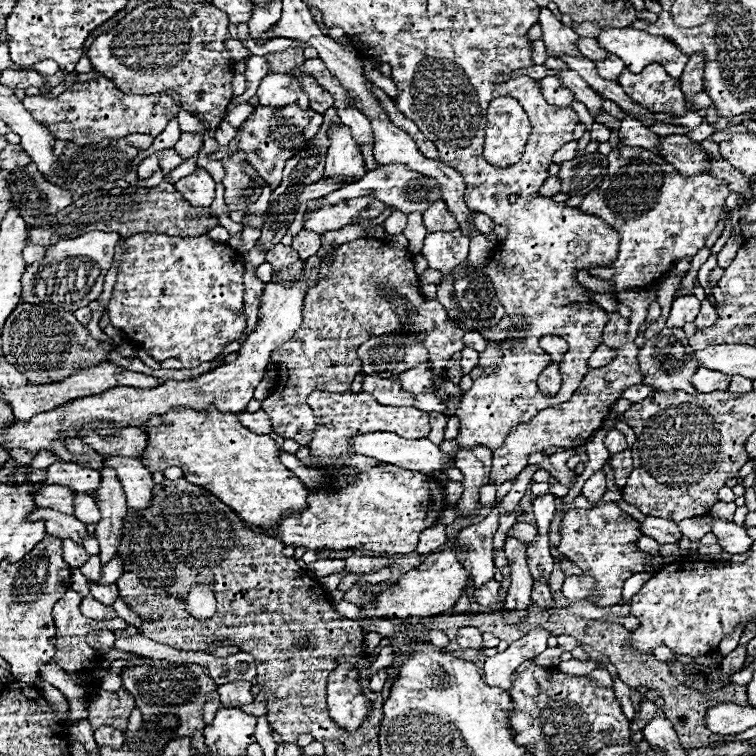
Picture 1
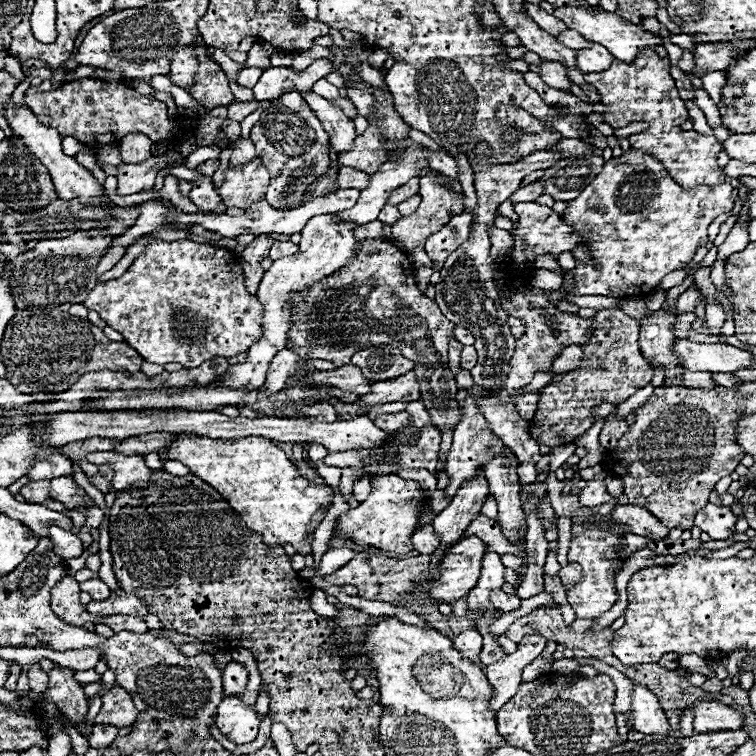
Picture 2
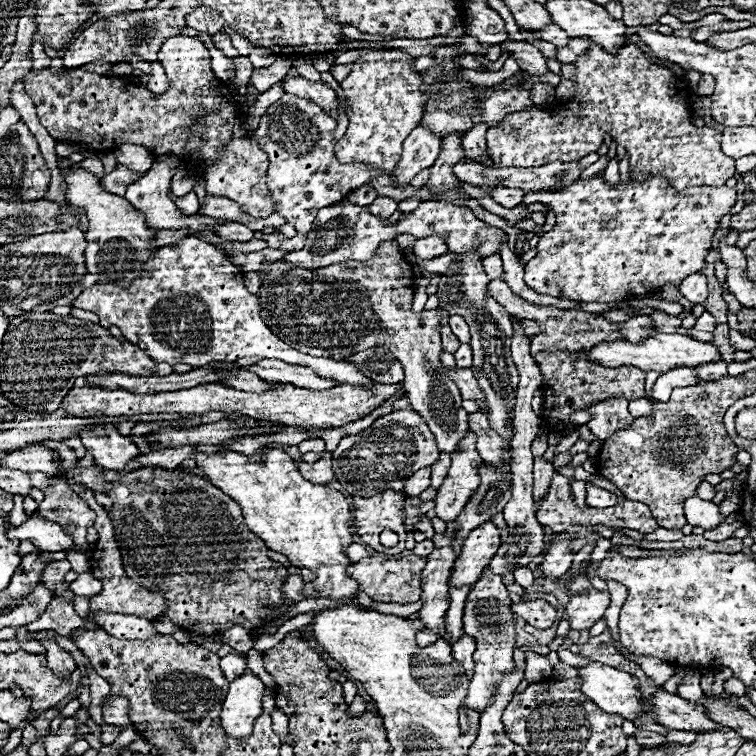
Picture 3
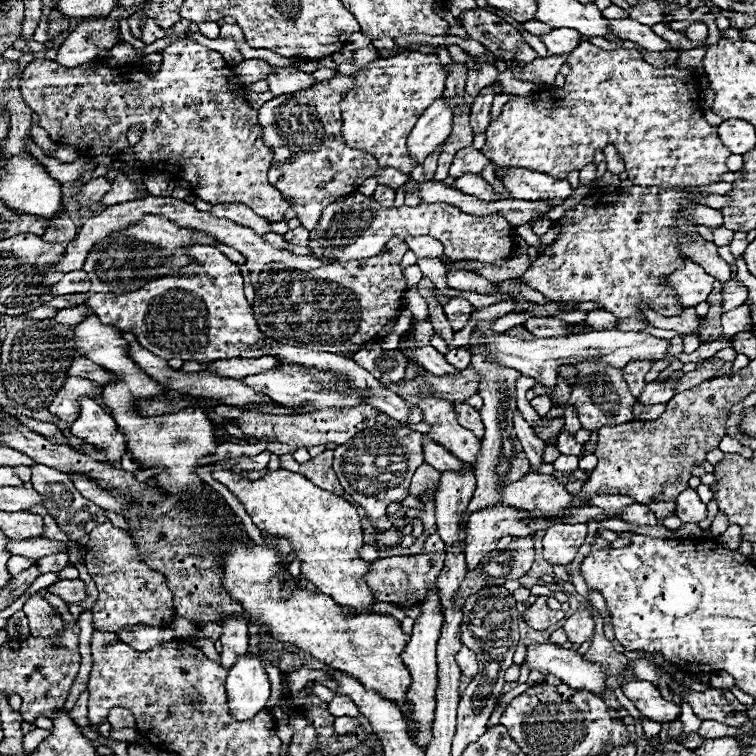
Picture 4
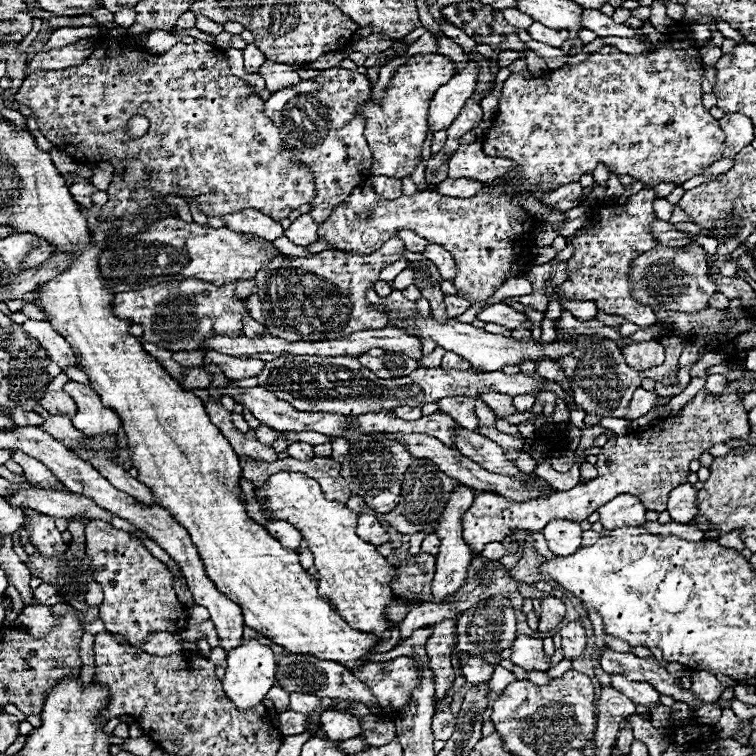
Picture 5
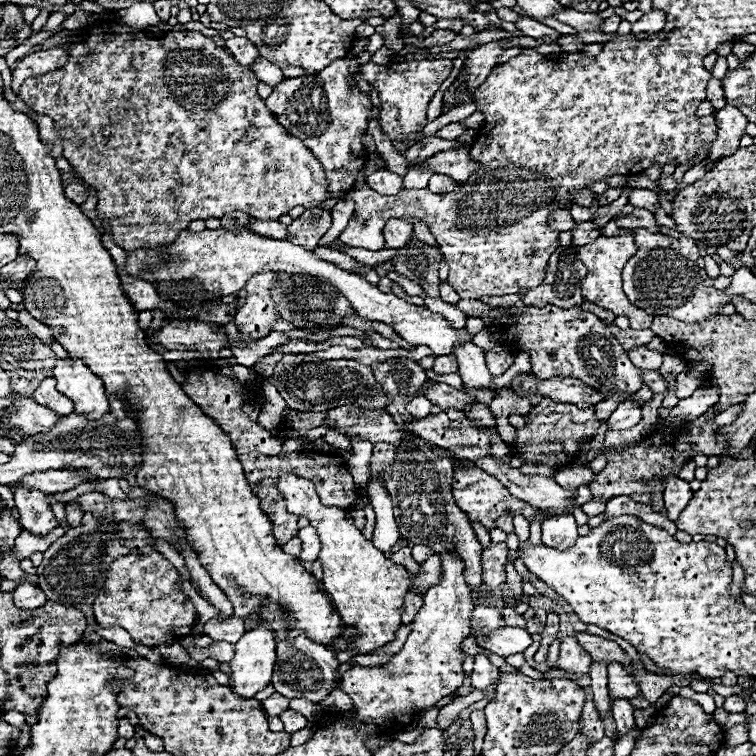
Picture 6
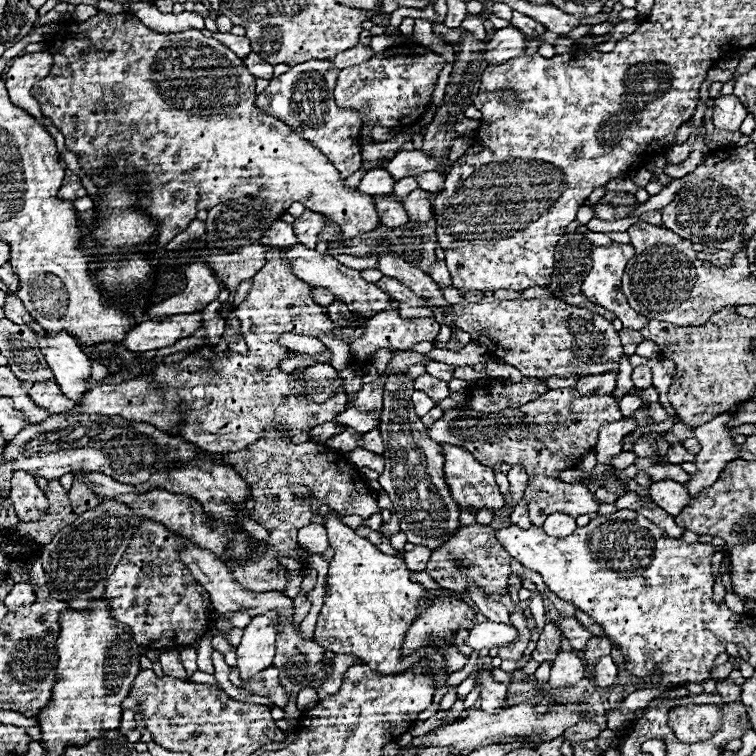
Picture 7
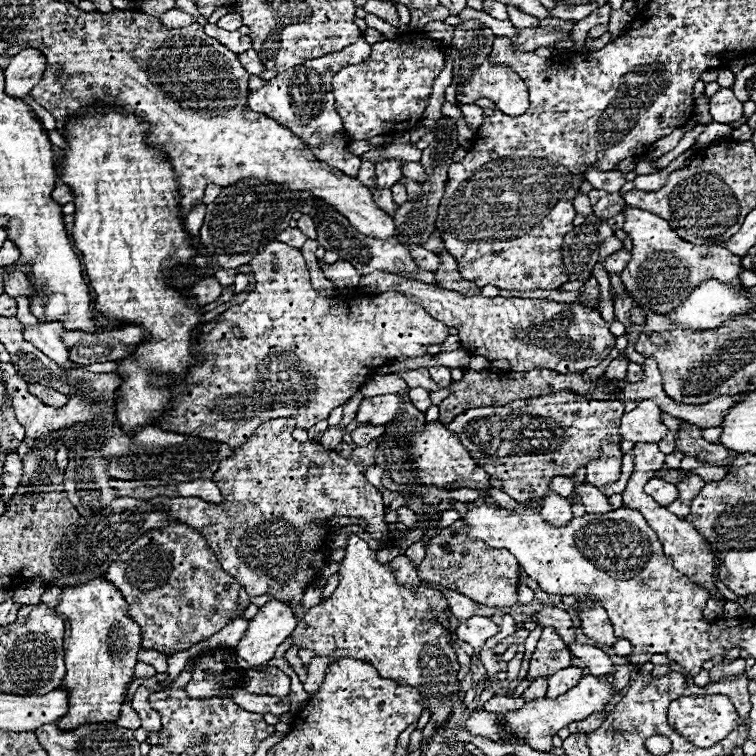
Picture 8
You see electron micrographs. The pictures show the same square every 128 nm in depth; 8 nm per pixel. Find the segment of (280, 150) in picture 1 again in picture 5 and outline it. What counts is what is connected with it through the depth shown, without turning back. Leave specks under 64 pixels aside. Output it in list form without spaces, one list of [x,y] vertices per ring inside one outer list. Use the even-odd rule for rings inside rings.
[[[330,68],[320,70],[312,80],[282,88],[266,100],[268,118],[280,128],[286,146],[296,150],[296,158],[306,162],[316,178],[316,198],[312,200],[312,218],[324,222],[332,208],[360,184],[370,178],[372,154],[364,138],[364,116],[360,106],[372,98],[372,84],[356,70]]]

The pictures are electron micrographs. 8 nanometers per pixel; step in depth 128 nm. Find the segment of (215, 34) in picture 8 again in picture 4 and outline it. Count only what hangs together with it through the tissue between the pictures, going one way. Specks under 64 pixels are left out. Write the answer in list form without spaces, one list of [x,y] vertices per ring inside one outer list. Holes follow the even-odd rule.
[[[260,58],[244,60],[244,62],[240,62],[240,64],[234,68],[236,76],[240,78],[240,82],[242,82],[244,86],[250,86],[250,84],[254,84],[254,82],[258,82],[258,80],[264,80],[272,70],[274,70],[274,66],[270,66],[266,60],[260,60]]]

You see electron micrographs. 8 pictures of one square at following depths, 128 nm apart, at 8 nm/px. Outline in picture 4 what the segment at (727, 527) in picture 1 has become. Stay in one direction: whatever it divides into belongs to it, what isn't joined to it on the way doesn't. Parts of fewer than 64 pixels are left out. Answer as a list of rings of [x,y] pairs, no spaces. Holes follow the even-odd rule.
[[[688,488],[676,498],[676,516],[682,522],[700,522],[706,518],[706,504],[698,498],[696,490]]]

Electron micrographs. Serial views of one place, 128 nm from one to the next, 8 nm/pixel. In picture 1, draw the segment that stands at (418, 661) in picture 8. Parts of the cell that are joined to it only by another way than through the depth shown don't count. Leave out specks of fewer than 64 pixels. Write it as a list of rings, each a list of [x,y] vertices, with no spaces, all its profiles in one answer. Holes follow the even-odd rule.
[[[176,408],[170,410],[164,416],[152,416],[146,424],[148,434],[148,448],[140,458],[144,458],[144,464],[148,470],[166,470],[168,466],[180,466],[186,472],[186,480],[198,486],[204,486],[208,492],[216,494],[226,506],[230,506],[244,522],[258,526],[262,530],[274,530],[278,528],[280,520],[290,514],[300,514],[308,508],[308,488],[280,462],[278,458],[278,446],[268,434],[254,434],[248,428],[244,428],[236,414],[232,412],[216,412],[216,410],[188,410],[188,408]]]

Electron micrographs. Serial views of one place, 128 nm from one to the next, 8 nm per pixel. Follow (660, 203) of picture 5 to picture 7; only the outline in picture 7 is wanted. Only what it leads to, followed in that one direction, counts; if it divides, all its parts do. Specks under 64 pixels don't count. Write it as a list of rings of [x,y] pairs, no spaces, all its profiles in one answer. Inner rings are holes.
[[[620,176],[620,178],[610,180],[604,185],[604,188],[606,191],[622,191],[628,192],[628,194],[634,194],[638,186],[636,186],[636,184],[634,184],[630,178],[626,178],[626,176],[622,178],[622,176]]]

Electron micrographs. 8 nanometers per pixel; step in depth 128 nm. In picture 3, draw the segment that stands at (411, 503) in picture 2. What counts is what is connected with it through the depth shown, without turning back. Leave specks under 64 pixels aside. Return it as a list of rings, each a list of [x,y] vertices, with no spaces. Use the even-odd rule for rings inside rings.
[[[382,490],[372,498],[356,498],[354,504],[354,530],[362,540],[372,546],[376,552],[384,554],[400,554],[404,552],[406,528],[402,524],[404,496],[394,490]],[[382,530],[392,530],[398,534],[400,542],[394,548],[386,548],[380,544],[378,534]]]

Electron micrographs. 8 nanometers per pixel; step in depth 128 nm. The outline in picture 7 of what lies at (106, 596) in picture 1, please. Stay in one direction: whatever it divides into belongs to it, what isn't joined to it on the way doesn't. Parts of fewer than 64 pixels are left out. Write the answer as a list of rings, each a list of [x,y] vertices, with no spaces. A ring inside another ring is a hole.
[[[22,582],[22,584],[14,584],[12,592],[10,592],[10,594],[6,596],[6,600],[4,600],[4,606],[14,612],[14,610],[18,610],[20,606],[30,606],[32,602],[36,602],[36,596],[34,596],[30,584],[28,584],[28,582]]]

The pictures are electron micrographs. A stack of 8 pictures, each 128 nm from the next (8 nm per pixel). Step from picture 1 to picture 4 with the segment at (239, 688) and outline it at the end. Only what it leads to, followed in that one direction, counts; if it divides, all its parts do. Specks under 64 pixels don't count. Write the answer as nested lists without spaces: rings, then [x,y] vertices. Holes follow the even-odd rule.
[[[226,616],[220,620],[222,626],[222,666],[228,668],[240,654],[248,650],[248,620],[240,616]]]

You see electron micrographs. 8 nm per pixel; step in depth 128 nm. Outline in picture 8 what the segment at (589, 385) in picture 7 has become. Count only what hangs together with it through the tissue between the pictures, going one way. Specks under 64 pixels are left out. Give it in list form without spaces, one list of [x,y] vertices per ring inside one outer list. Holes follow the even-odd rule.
[[[620,352],[620,358],[614,358],[614,360],[608,364],[604,376],[606,376],[606,378],[620,378],[620,380],[624,380],[624,374],[626,374],[628,364],[630,364],[630,360],[626,358],[626,352]]]

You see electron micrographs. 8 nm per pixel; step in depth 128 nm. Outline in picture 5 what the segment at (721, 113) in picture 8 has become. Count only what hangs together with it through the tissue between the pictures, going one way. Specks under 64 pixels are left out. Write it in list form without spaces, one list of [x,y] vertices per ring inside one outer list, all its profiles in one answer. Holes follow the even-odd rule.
[[[724,114],[724,118],[720,118],[720,128],[726,134],[726,142],[724,142],[724,154],[722,158],[732,158],[736,156],[742,148],[746,148],[754,134],[752,134],[752,120],[744,114]]]

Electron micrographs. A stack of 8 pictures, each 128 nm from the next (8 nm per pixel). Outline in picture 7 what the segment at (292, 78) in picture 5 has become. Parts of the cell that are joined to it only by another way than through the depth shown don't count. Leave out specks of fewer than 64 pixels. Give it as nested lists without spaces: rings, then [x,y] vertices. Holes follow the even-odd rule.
[[[256,52],[248,54],[248,56],[244,58],[244,64],[246,64],[246,68],[248,68],[256,78],[266,78],[266,80],[272,80],[272,78],[274,78],[274,68],[272,68],[268,62],[264,62]]]

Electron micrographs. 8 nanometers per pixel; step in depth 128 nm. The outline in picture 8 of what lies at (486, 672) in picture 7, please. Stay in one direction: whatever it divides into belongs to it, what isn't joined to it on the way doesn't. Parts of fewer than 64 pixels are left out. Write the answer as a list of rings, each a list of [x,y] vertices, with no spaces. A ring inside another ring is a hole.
[[[496,694],[492,700],[488,700],[482,708],[486,712],[494,712],[494,714],[508,714],[512,710],[518,710],[520,706],[524,706],[522,698],[512,698],[512,696],[500,696]]]

